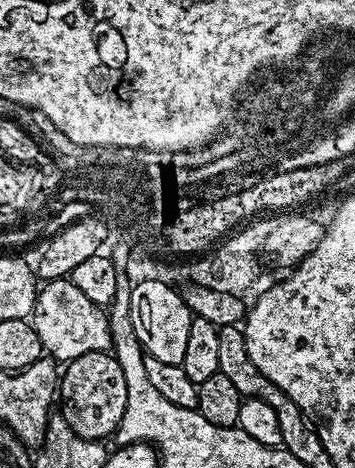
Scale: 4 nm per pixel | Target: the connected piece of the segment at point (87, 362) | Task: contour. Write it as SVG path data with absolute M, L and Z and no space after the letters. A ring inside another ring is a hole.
M110 351L84 353L65 364L60 375L60 413L77 435L85 439L109 440L118 429L120 417L124 417L124 405L128 405L128 385L124 382L124 369L120 369L120 361L116 361Z

